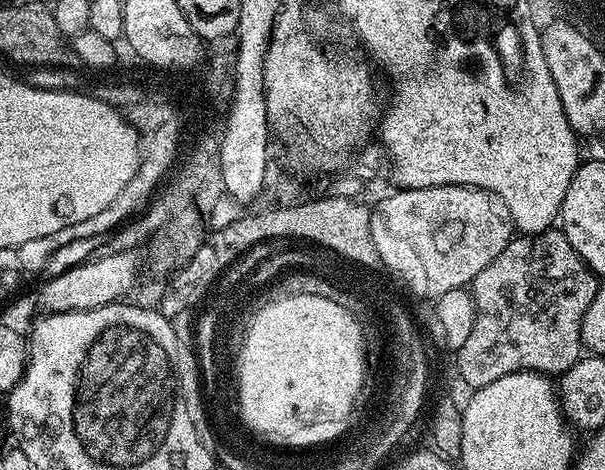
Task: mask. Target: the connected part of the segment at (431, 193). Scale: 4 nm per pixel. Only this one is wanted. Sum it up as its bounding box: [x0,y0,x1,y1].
[370,184,512,302]

